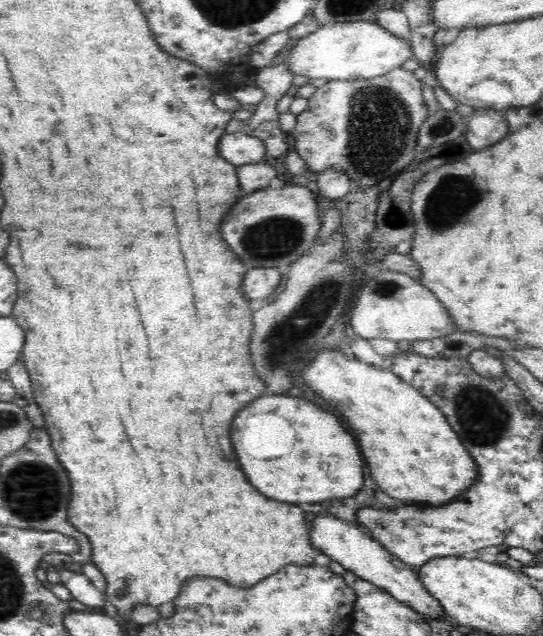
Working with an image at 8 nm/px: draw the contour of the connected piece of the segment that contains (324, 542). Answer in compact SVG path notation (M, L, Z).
M318 516L313 519L309 530L312 547L319 553L326 554L332 561L340 563L346 571L383 588L391 597L408 605L422 618L442 620L447 617L445 609L418 580L413 568L383 548L376 540L372 540L360 526L334 516Z

